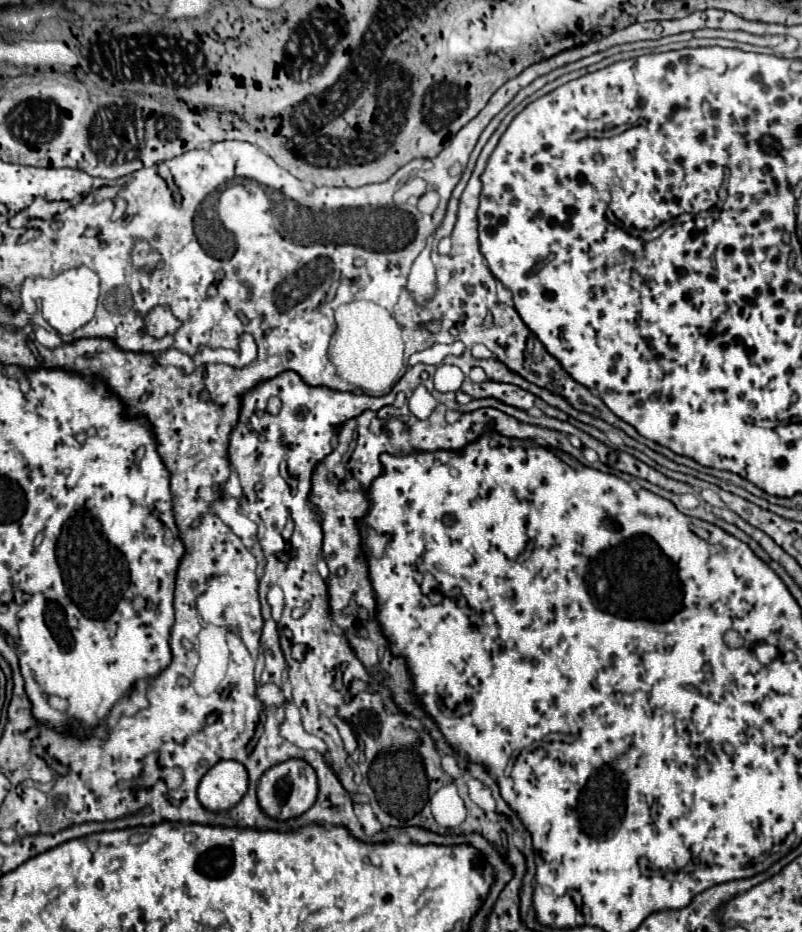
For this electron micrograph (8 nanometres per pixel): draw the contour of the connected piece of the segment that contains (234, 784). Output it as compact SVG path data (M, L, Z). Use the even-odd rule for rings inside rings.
M233 760L217 762L199 782L197 798L209 812L231 810L247 792L247 770Z

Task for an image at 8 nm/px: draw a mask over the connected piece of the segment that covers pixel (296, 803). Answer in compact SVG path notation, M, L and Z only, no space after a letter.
M287 760L287 762L275 764L261 776L257 786L259 806L267 816L279 822L297 818L303 812L307 812L313 806L315 796L317 796L317 776L315 776L315 770L303 760Z

